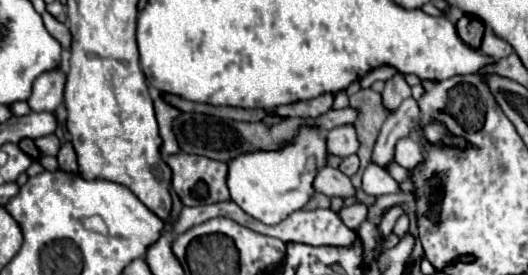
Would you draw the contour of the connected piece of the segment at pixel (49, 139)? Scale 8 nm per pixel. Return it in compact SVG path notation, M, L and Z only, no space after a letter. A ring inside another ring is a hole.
M54 134L36 138L34 142L36 142L36 146L38 146L38 150L40 150L42 154L50 154L50 156L54 156L54 154L60 150L60 142L58 142L58 138L56 138Z

